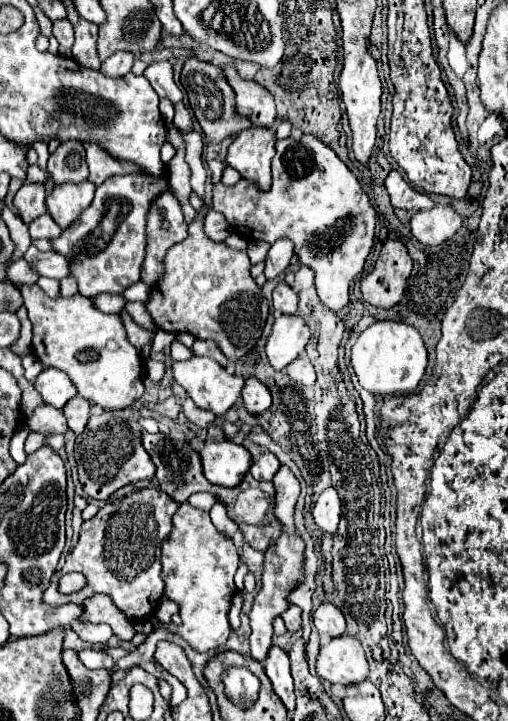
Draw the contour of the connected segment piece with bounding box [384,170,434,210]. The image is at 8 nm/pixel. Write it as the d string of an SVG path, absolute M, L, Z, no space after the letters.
M392 170L386 178L386 190L390 194L392 206L402 208L402 210L430 210L434 208L434 202L430 196L414 190L398 170Z

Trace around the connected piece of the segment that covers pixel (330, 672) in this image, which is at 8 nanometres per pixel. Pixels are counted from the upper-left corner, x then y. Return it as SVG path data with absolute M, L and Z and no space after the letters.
M338 636L320 648L316 674L330 684L356 684L368 678L368 660L364 648L352 636Z

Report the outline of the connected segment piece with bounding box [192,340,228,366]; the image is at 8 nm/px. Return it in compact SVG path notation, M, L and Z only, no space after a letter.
M196 340L194 346L192 346L192 352L196 356L208 356L212 360L216 360L220 366L226 366L228 364L228 358L222 354L222 350L218 348L216 342L210 342L210 340Z

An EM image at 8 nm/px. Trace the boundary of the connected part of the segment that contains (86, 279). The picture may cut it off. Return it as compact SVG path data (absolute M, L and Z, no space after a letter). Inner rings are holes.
M147 174L112 176L96 188L92 206L84 210L74 224L62 230L58 238L50 240L52 250L68 258L70 276L78 280L78 290L82 296L96 298L102 292L122 294L128 286L141 280L142 262L146 254L146 216L154 198L165 190L172 191L168 179L163 181ZM110 208L118 208L114 234L106 234L100 226Z

